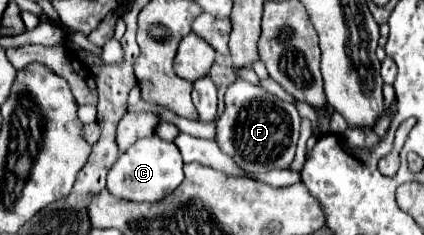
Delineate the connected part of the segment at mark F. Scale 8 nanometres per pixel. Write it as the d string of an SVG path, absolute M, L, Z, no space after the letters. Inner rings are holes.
M237 79L225 93L225 111L217 119L217 145L223 153L227 153L239 167L245 171L271 171L275 167L289 167L295 157L295 145L299 139L299 113L291 103L281 101L273 93L265 91L261 85L253 85L249 81Z

